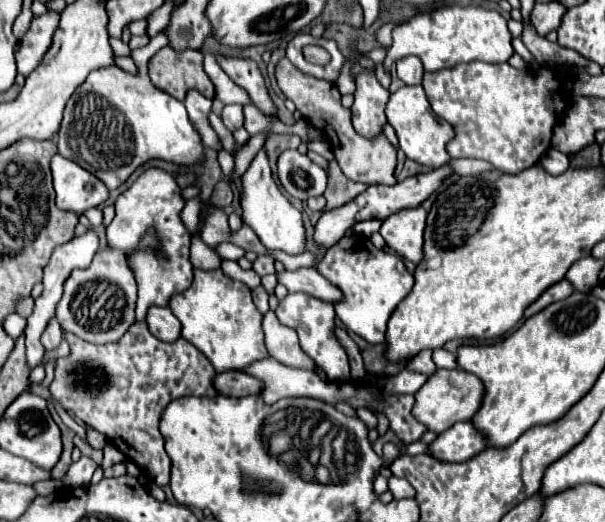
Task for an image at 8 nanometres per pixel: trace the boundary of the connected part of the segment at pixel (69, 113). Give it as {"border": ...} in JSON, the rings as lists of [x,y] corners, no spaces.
{"border":[[[161,32],[147,46],[131,52],[139,68],[137,76],[117,66],[91,72],[65,106],[59,130],[59,154],[95,174],[109,190],[119,188],[149,160],[167,160],[179,166],[193,166],[205,160],[201,136],[189,120],[185,104],[155,88],[149,80],[149,58],[167,44],[169,38]]]}

